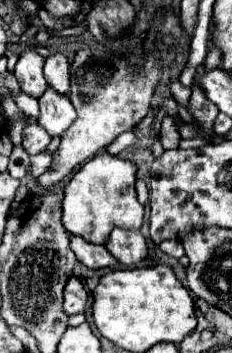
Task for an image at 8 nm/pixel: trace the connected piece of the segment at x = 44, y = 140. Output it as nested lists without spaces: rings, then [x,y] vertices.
[[[37,123],[33,125],[25,125],[23,129],[23,149],[29,153],[29,155],[37,155],[41,153],[47,145],[49,145],[51,137],[45,135],[45,131],[41,131],[41,127],[37,127]]]

